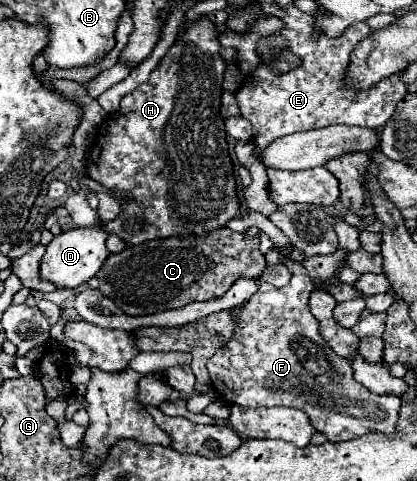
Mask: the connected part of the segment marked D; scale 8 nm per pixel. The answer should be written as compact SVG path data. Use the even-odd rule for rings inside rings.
M98 221L94 227L72 227L62 231L46 247L40 265L40 277L62 289L78 289L98 273L98 269L110 255L110 251L106 249L106 237L108 233L104 231L102 221Z

